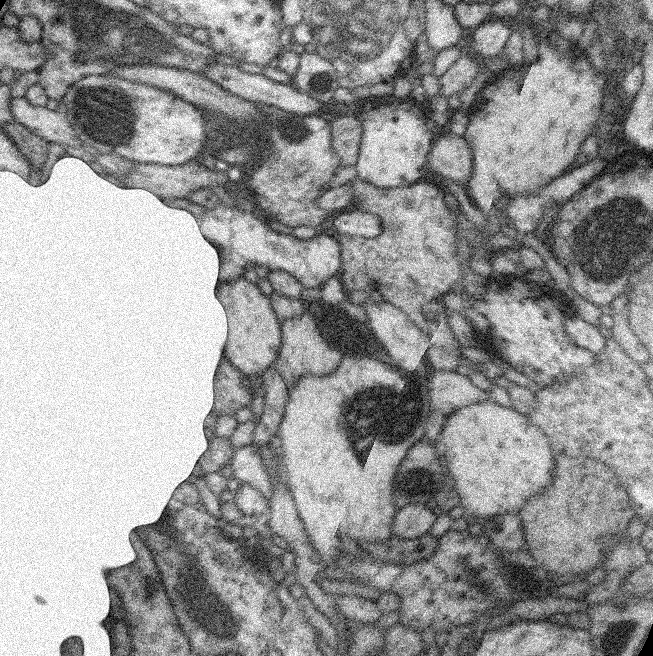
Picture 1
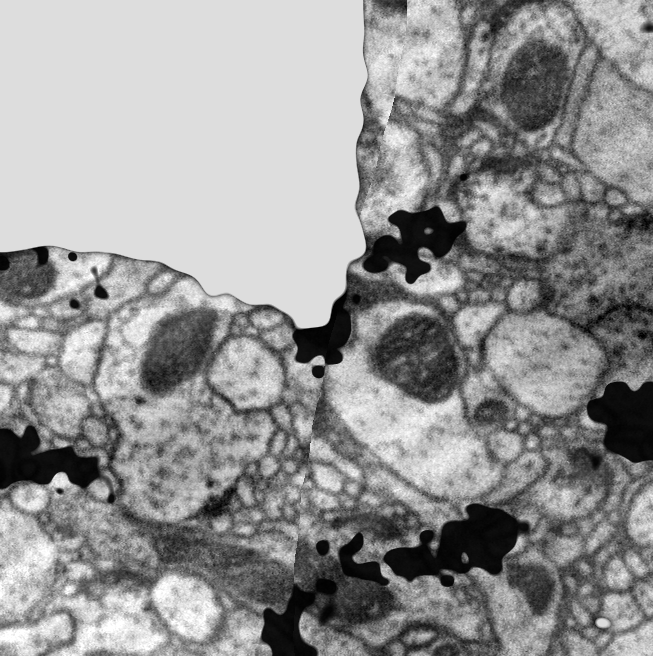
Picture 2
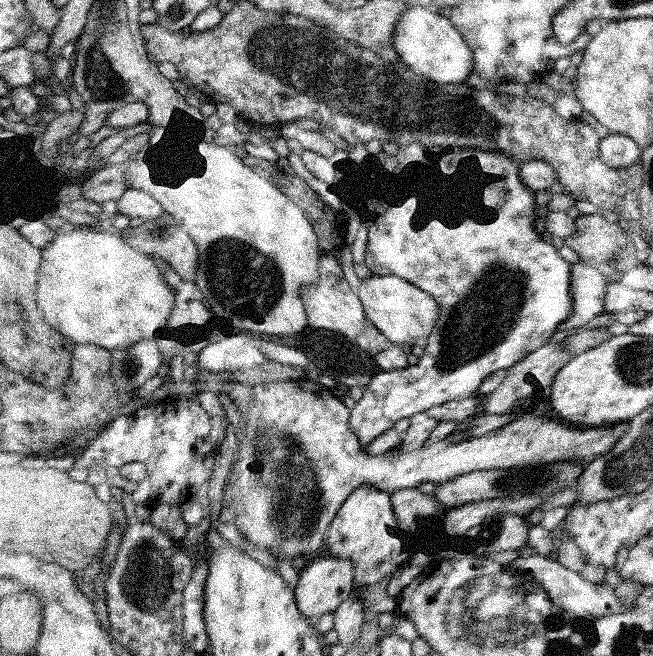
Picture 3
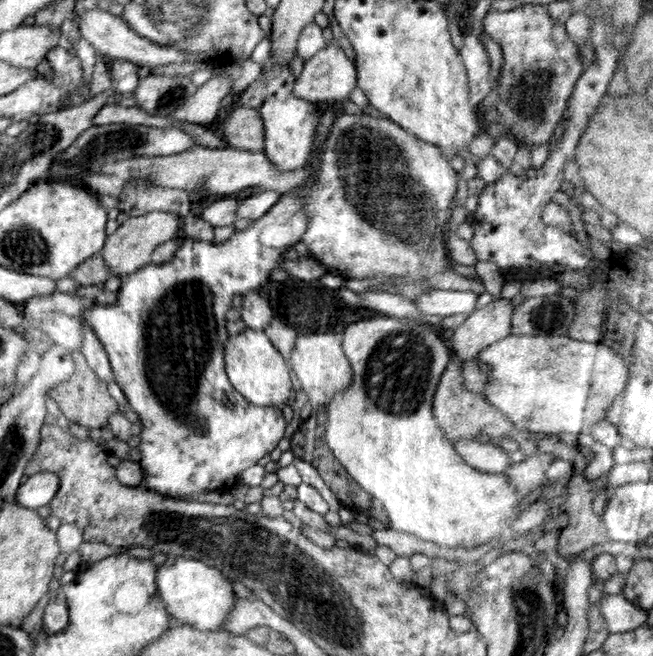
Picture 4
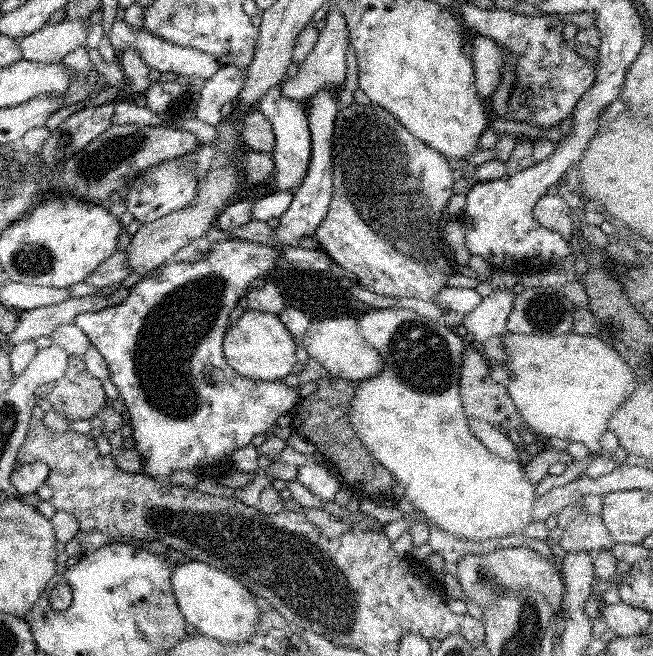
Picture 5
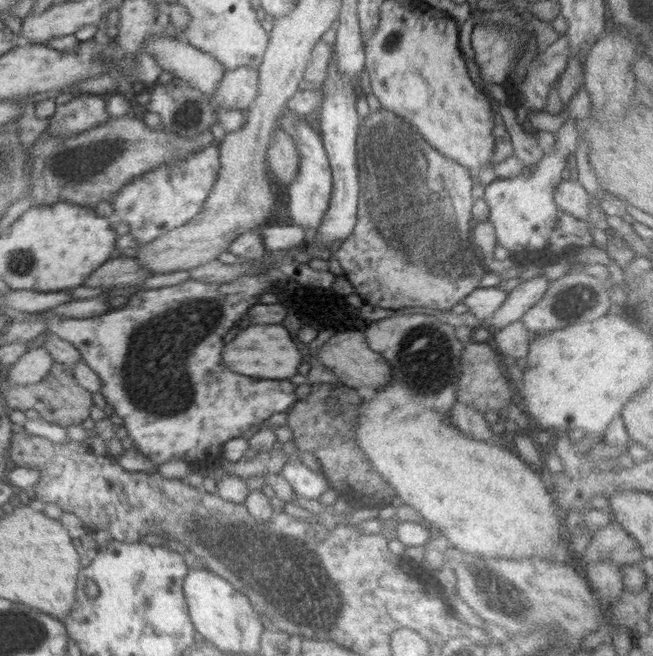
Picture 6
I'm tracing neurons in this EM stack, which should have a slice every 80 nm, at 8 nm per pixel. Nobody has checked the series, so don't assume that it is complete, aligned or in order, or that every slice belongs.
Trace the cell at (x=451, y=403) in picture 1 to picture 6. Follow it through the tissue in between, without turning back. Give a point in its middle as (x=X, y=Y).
(x=520, y=301)

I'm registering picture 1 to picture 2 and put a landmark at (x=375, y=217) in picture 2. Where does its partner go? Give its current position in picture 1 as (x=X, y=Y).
(x=397, y=281)

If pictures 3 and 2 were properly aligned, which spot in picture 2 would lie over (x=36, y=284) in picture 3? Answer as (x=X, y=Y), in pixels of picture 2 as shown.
(x=614, y=376)

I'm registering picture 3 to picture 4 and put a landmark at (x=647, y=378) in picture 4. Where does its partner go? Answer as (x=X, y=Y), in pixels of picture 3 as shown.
(x=5, y=302)

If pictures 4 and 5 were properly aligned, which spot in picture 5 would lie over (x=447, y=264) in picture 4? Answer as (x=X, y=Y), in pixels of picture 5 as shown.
(x=437, y=262)

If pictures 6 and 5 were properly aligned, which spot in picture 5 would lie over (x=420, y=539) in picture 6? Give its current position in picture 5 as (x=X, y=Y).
(x=423, y=535)

